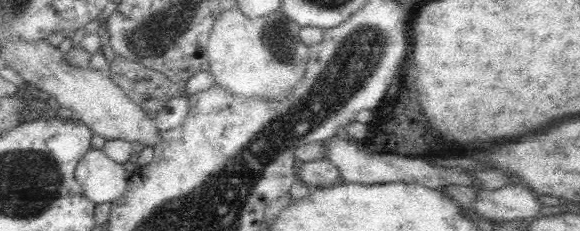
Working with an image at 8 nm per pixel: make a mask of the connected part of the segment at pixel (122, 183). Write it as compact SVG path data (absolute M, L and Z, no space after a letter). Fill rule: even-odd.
M91 147L77 163L75 176L92 203L105 204L125 192L128 175L122 162L110 159L100 148Z

